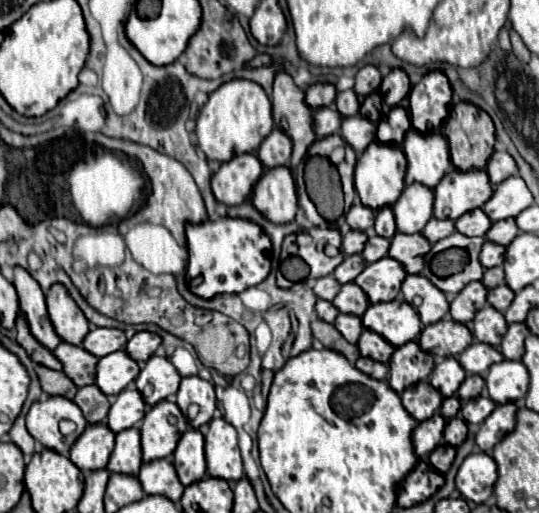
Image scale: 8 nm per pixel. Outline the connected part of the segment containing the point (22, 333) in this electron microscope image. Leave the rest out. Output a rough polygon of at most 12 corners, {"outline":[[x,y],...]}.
{"outline":[[18,313],[16,341],[28,351],[34,363],[60,371],[62,363],[52,351],[30,335],[26,317]]}

